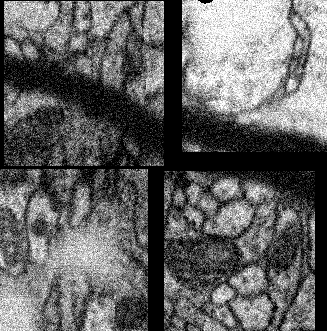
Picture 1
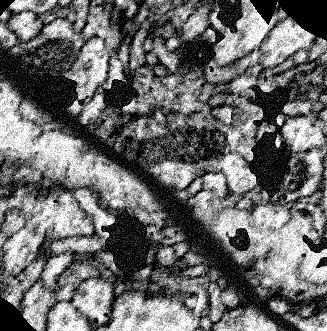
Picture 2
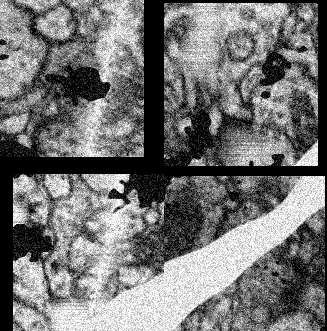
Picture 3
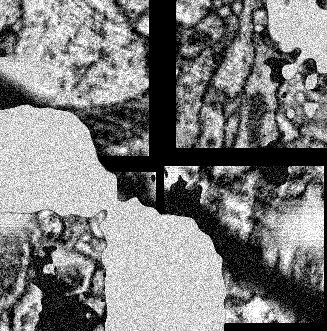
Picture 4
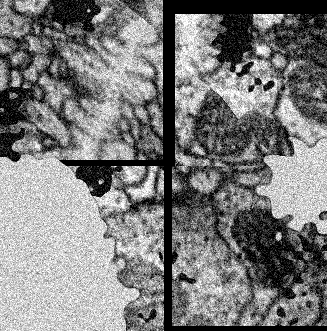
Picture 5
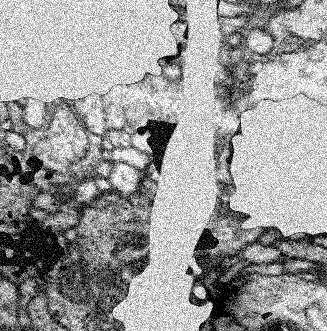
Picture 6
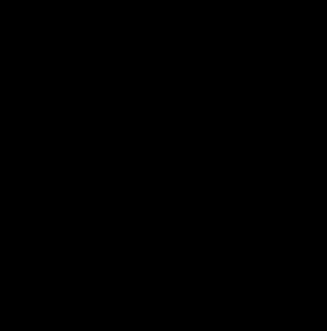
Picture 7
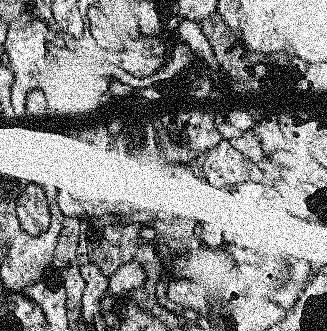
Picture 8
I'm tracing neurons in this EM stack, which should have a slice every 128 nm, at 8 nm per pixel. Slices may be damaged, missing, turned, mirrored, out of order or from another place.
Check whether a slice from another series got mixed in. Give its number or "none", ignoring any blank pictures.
5

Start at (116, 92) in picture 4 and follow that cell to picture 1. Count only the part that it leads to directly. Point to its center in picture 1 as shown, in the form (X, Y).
(237, 49)

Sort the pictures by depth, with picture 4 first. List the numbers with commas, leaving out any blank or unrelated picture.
4, 6, 1, 3, 2, 8

